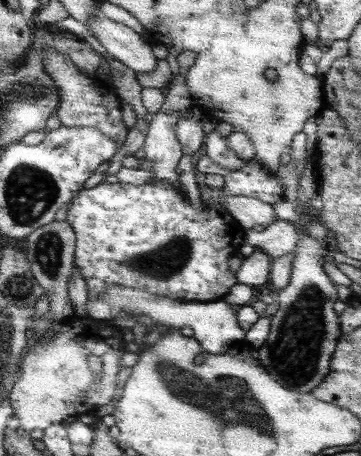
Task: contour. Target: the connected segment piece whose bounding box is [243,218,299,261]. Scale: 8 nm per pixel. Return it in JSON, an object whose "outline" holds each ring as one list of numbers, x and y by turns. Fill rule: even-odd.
{"outline":[[278,218,263,231,245,229,243,239,273,261,296,249,299,234,292,222]]}

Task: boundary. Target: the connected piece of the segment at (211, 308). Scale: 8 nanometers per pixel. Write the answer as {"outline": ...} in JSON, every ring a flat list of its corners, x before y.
{"outline":[[120,285,108,286,108,289,97,299,89,298,86,303,87,316,95,321,116,323,116,315,124,312,130,316,146,316,157,325,162,324,162,326,172,326,172,328,178,329,189,326,194,331,193,337,210,354,232,351,231,347,235,342,244,341,245,332,240,328,236,311,236,307,230,306,222,298,214,301,172,300,140,289,130,289]]}

